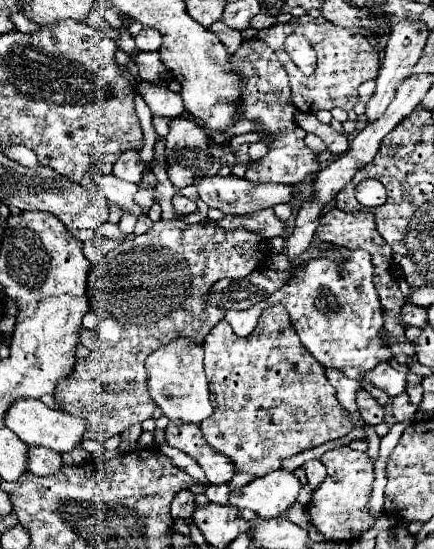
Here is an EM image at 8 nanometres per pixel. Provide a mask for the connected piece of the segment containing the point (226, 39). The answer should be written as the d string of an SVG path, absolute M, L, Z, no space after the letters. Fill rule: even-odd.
M215 21L215 25L211 25L209 29L221 39L221 43L227 47L229 53L233 53L235 49L239 49L239 45L243 43L241 33L235 31L235 29L231 29L231 27L227 27L223 21Z

